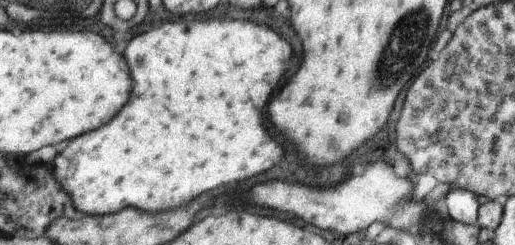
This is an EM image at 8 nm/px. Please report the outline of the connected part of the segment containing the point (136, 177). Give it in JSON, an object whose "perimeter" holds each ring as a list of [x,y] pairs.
{"perimeter":[[[184,20],[166,22],[132,38],[124,50],[134,66],[134,98],[106,126],[65,142],[51,165],[57,182],[85,215],[105,216],[124,208],[164,212],[192,202],[204,192],[262,174],[284,156],[264,128],[264,106],[270,84],[276,90],[292,48],[274,30],[244,20]]]}

